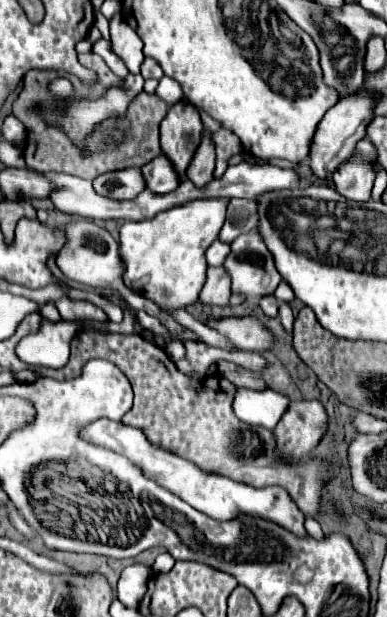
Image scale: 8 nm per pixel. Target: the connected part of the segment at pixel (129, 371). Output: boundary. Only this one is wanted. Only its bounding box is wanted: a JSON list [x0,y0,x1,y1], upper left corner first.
[31,332,329,514]

